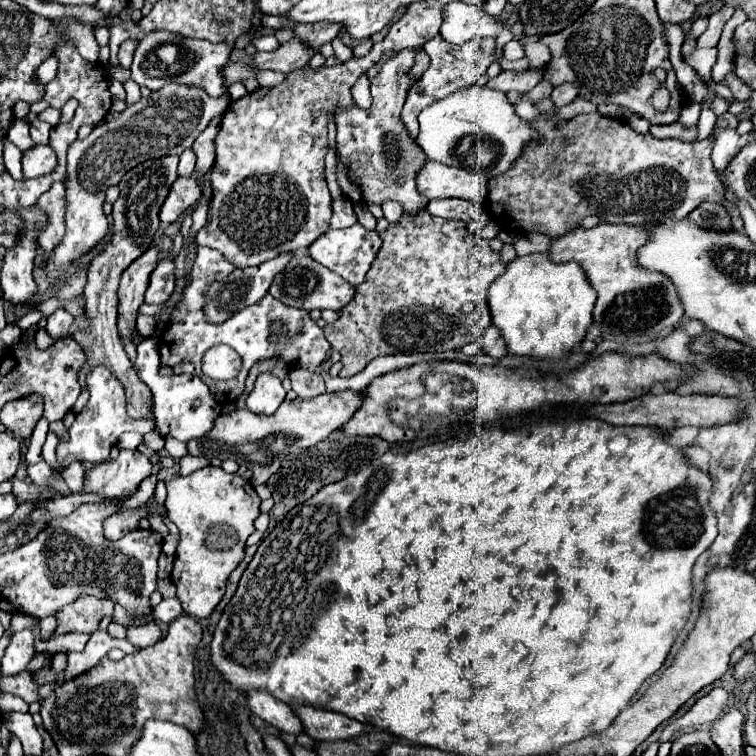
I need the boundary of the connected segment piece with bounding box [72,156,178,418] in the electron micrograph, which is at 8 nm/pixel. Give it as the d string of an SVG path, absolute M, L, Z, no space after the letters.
M164 156L158 160L148 160L146 164L132 168L128 174L124 174L120 186L120 196L114 202L114 212L112 212L112 234L110 240L106 244L106 248L94 258L94 262L88 268L88 282L84 288L84 296L86 296L86 320L88 320L88 328L86 330L78 330L74 332L74 340L86 350L88 360L86 364L80 368L79 384L81 390L86 388L86 375L92 366L108 366L108 370L114 372L114 376L124 384L126 388L126 396L128 396L128 414L132 418L144 418L148 414L148 406L150 406L150 390L148 386L144 386L144 382L136 376L116 330L116 318L118 318L118 282L120 282L120 274L140 256L148 250L148 246L154 240L154 234L158 230L158 210L164 202L164 198L168 196L168 190L172 186L172 182L178 178L176 174L178 168L178 158L176 156Z

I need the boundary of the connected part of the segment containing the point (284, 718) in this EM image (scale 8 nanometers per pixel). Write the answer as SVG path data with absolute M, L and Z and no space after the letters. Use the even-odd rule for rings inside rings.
M254 690L252 694L248 694L248 706L254 714L258 714L260 718L264 718L272 726L276 726L280 732L288 732L294 736L306 734L306 730L298 718L298 714L294 712L294 708L272 698L264 690Z

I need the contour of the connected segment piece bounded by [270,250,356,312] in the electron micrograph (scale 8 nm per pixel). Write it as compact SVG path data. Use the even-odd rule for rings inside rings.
M296 250L294 258L286 266L286 270L276 274L276 278L270 286L270 292L280 302L284 302L288 306L304 308L304 310L310 312L314 308L320 308L320 310L324 310L324 308L332 308L332 310L344 308L354 298L356 288L352 288L348 282L344 282L344 278L340 278L338 274L332 274L328 268L320 266L318 262L312 262L312 258L308 258L308 252Z

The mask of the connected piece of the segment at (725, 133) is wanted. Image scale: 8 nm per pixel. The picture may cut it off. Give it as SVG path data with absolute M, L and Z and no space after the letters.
M716 128L712 132L714 148L711 152L711 160L716 170L726 170L730 160L748 144L748 134L738 136L732 128Z

